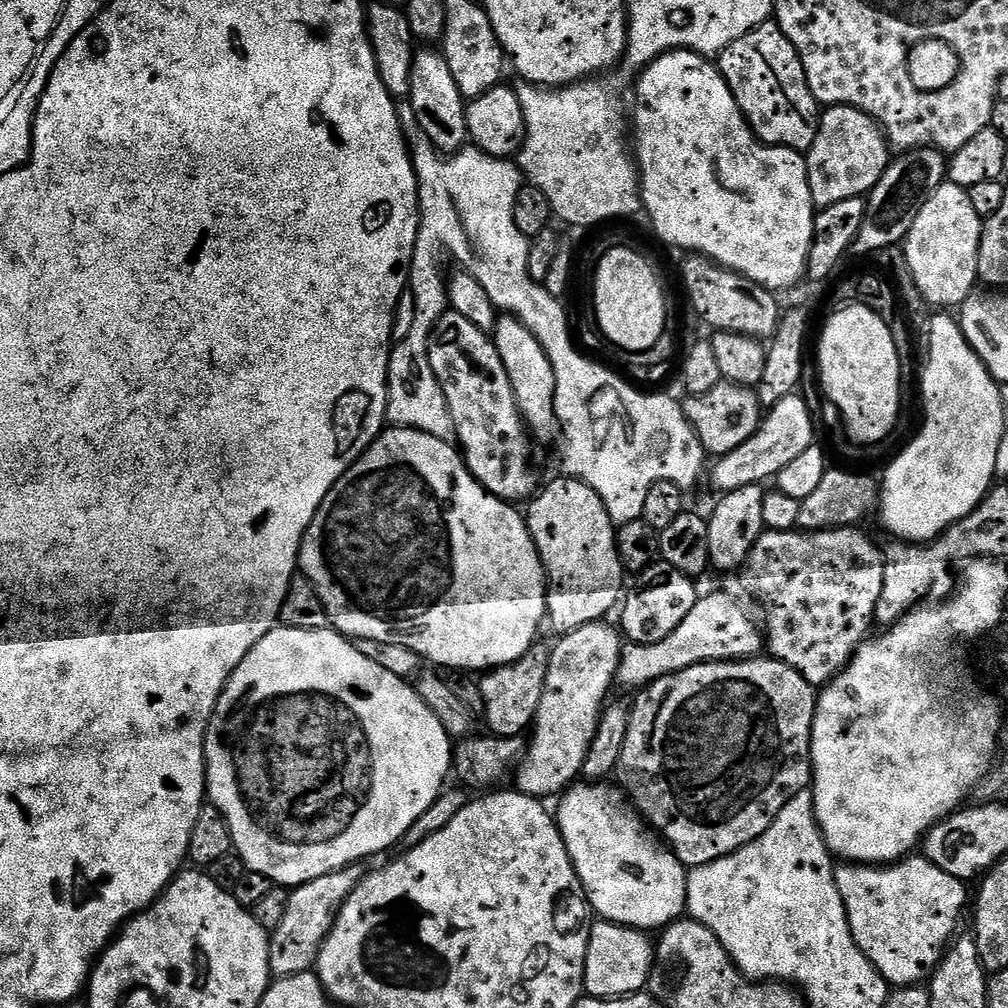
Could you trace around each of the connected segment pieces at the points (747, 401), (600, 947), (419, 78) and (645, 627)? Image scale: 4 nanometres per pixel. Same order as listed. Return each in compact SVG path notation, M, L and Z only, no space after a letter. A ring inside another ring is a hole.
M721 382L701 396L688 396L683 401L684 417L688 419L696 440L709 457L719 458L742 446L746 438L750 438L760 428L762 405L760 397L751 388L743 388L741 384Z
M597 919L590 929L586 966L584 967L584 992L592 998L619 998L643 993L652 974L654 944L647 940L639 928L625 928L609 920Z
M428 46L417 51L407 99L414 114L418 114L418 126L426 130L426 138L430 138L436 151L451 154L469 143L466 97L458 90L458 82L454 82L454 74L450 74L450 66L446 66L446 58L439 51Z
M657 562L650 565L645 572L639 573L633 580L636 581L633 584L631 581L627 585L618 608L619 631L634 644L662 642L662 638L674 634L674 630L682 626L682 618L686 618L686 614L694 610L698 591L696 592L695 586L692 585L695 584L693 577L674 570L669 564Z

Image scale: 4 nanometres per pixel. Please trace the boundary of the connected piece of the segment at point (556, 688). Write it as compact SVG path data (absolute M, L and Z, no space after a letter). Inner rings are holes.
M608 622L578 626L578 630L563 633L557 639L560 641L554 646L551 645L548 654L546 690L542 690L542 702L538 702L538 714L532 722L524 759L514 772L515 791L537 798L545 798L544 796L556 798L577 783L578 777L583 773L590 742L594 742L600 713L604 711L606 701L609 699L608 691L614 688L616 670L620 665L622 636L613 625L612 628Z

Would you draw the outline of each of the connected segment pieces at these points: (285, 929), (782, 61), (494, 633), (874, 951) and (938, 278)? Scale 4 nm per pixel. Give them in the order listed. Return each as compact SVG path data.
M360 866L340 868L336 872L322 874L322 878L297 884L289 891L286 914L282 922L278 922L268 941L268 961L273 977L313 971L324 939L330 934L342 906L366 875L365 869L362 869Z
M776 23L760 24L742 38L730 42L730 46L718 54L718 67L749 128L762 143L807 153L818 134L822 108L806 82L806 70L802 70L802 58L798 58L794 42L782 34Z
M392 426L381 432L376 441L348 467L346 474L342 474L342 478L334 482L322 506L318 506L304 535L304 541L300 544L298 568L314 586L328 616L329 625L340 635L353 641L373 640L386 642L390 646L406 646L406 650L414 650L414 654L418 654L421 661L428 663L429 660L432 663L429 665L480 674L522 658L522 654L526 654L537 643L536 631L539 630L540 623L543 625L546 620L544 564L540 561L536 544L532 541L527 519L521 513L519 516L512 508L515 507L509 501L500 500L490 494L472 477L463 455L449 441L439 440L413 428Z
M912 854L887 866L841 863L836 868L836 885L842 894L842 902L846 906L846 914L850 922L850 934L854 934L856 947L862 950L862 954L866 954L866 958L880 971L882 978L892 986L916 986L929 979L930 970L935 969L936 965L940 963L941 958L944 957L945 948L948 947L957 933L956 927L960 924L960 915L964 912L964 906L967 902L969 905L970 902L970 892L964 889L967 888L965 881L954 878L954 874L946 874L946 870L938 870L938 866L934 866L934 862L927 860L923 854Z
M945 182L926 198L902 247L914 282L927 303L929 300L932 304L941 304L944 307L941 309L952 310L972 295L978 284L976 267L981 227L982 217L975 212L966 188Z

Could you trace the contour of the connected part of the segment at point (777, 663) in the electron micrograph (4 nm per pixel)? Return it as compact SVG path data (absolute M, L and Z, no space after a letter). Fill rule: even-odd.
M749 658L746 660L710 660L707 664L695 664L681 672L675 672L669 676L663 676L660 680L656 680L653 684L648 685L639 693L640 696L634 700L632 704L632 717L630 718L630 726L626 730L626 746L622 746L622 758L618 762L616 771L614 773L615 779L618 781L619 787L622 789L625 797L630 801L633 808L644 817L645 821L663 839L666 841L672 853L674 853L683 864L689 869L697 868L703 864L714 862L723 856L734 854L742 846L746 846L750 842L754 842L759 838L766 829L770 826L770 822L774 822L774 818L778 818L778 810L782 810L782 806L786 806L786 802L790 802L790 798L794 798L794 794L805 791L812 782L812 723L814 722L814 714L816 713L816 697L818 695L817 689L810 683L806 682L806 678L802 678L802 674L798 674L798 670L794 670L790 666L786 666L780 660L771 658Z

